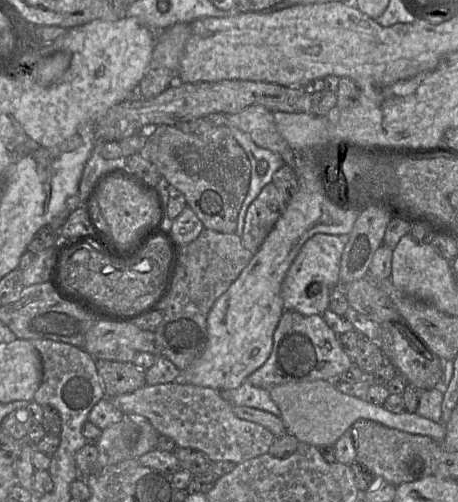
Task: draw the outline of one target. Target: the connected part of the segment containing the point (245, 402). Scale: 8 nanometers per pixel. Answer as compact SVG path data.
M247 379L230 392L221 392L221 396L233 406L246 406L270 412L280 417L280 410L271 399L268 390L255 387Z

